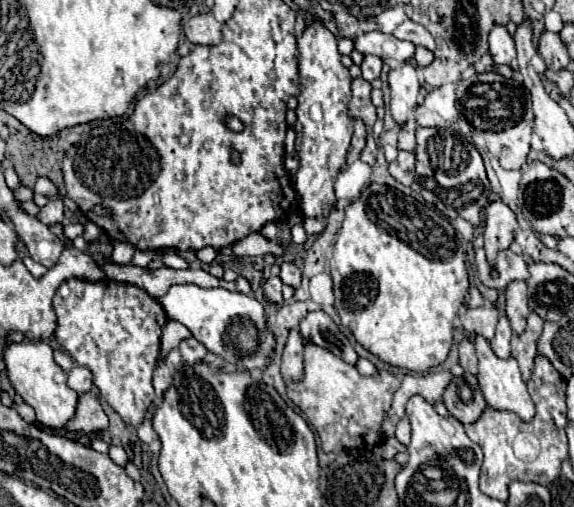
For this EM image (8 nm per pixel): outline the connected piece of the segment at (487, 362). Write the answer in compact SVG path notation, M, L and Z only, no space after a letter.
M482 335L476 337L474 345L476 345L476 355L478 355L478 383L480 383L486 403L492 409L510 409L518 413L518 417L522 417L524 421L530 421L530 417L534 417L534 401L530 399L526 381L520 375L518 361L514 357L508 357L508 359L496 357L490 343Z

